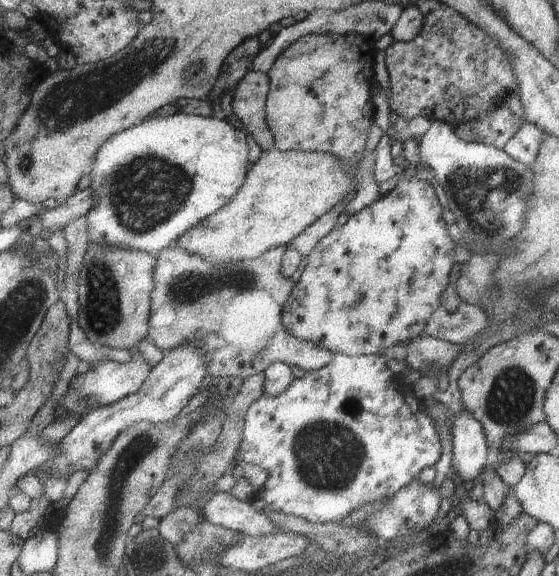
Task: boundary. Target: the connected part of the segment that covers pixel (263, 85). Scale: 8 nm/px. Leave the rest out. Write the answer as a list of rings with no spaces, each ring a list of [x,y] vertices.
[[[249,71],[245,78],[241,79],[238,88],[234,90],[231,101],[233,112],[245,126],[245,130],[252,134],[254,140],[262,151],[275,151],[277,149],[276,137],[268,125],[268,113],[266,112],[268,96],[270,93],[270,76],[263,71]]]

